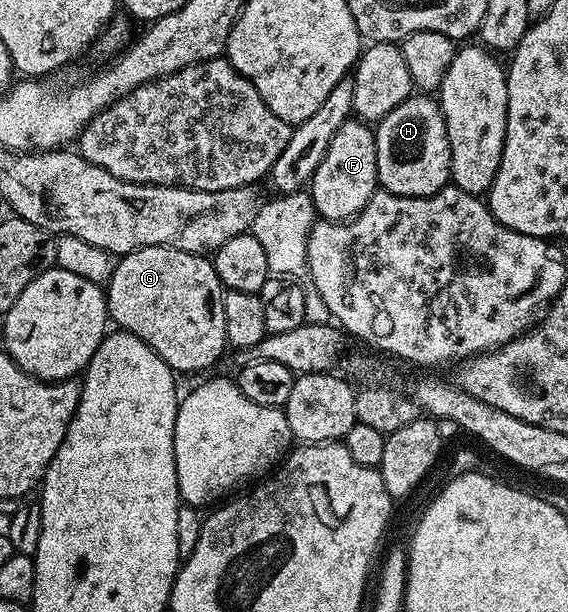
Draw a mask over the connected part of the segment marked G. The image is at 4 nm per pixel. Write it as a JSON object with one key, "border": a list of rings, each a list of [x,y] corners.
{"border":[[[148,246],[141,248],[135,252],[125,253],[117,261],[115,272],[112,274],[109,283],[104,288],[106,294],[106,311],[109,319],[114,320],[119,329],[123,332],[131,332],[136,334],[136,338],[140,338],[148,346],[152,346],[152,350],[156,350],[156,354],[160,354],[160,358],[164,358],[164,362],[168,367],[173,368],[175,373],[182,372],[202,372],[205,368],[210,368],[222,356],[222,351],[227,351],[226,331],[224,330],[224,289],[220,278],[216,274],[213,263],[205,255],[196,252],[185,252],[184,250],[176,250],[175,248],[165,248],[164,246]]]}

